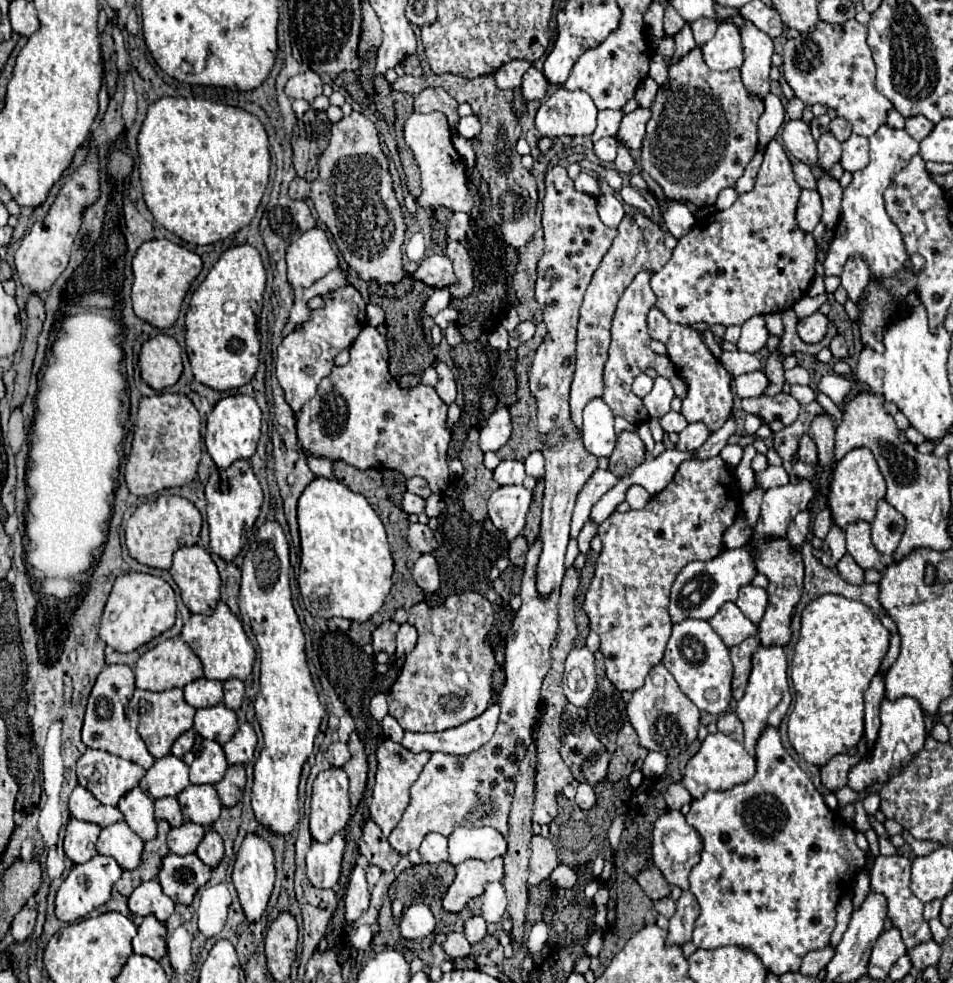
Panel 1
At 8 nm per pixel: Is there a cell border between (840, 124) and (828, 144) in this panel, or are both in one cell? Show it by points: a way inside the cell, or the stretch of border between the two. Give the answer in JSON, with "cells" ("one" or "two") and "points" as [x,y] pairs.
{"cells":"two","points":[[827,130],[831,131],[831,134],[833,134],[833,136],[835,136],[835,138],[837,138],[837,140],[839,140],[839,142],[842,143]]}

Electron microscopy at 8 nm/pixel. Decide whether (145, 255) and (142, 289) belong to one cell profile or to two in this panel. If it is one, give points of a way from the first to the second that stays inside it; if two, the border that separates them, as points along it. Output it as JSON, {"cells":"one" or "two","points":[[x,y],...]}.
{"cells":"one","points":[[141,272]]}

